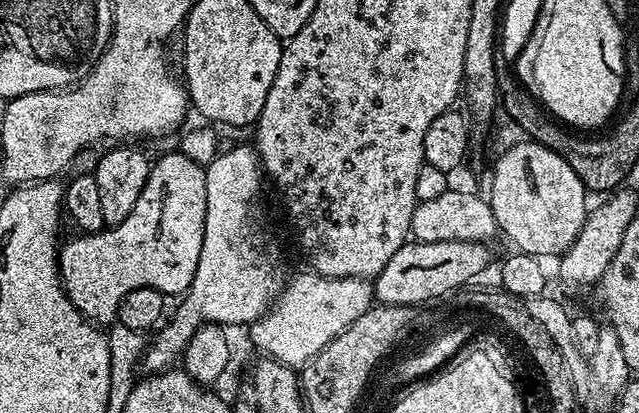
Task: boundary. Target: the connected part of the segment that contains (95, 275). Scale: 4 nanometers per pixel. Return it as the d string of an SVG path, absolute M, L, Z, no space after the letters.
M181 150L155 159L136 207L124 222L101 232L75 235L75 240L61 245L58 275L72 306L87 320L107 326L117 321L120 302L132 290L151 288L170 298L185 293L196 274L196 262L200 262L200 246L204 246L207 202L203 165Z

